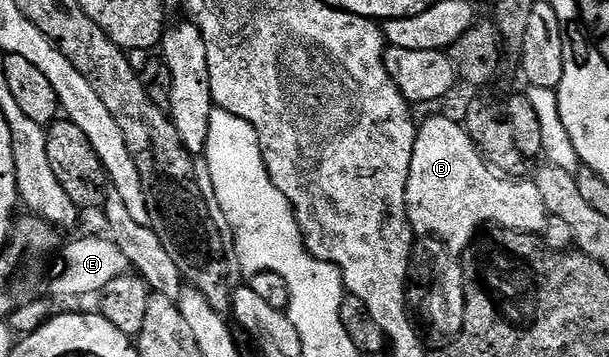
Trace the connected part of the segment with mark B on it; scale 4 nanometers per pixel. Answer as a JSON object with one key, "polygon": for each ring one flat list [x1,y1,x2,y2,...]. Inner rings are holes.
{"polygon":[[429,118,417,126,407,180,407,216,414,235,430,234,454,255,461,256,486,224,540,235,550,212,543,204,543,195,539,193,536,181,498,174,478,152,477,145,460,121]]}

